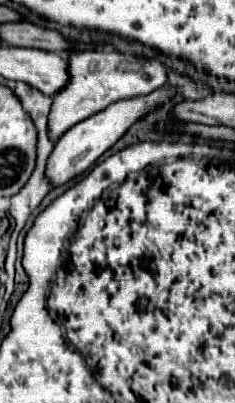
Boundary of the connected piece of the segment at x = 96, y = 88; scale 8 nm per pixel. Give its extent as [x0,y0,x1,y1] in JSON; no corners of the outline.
[48,51,168,139]

